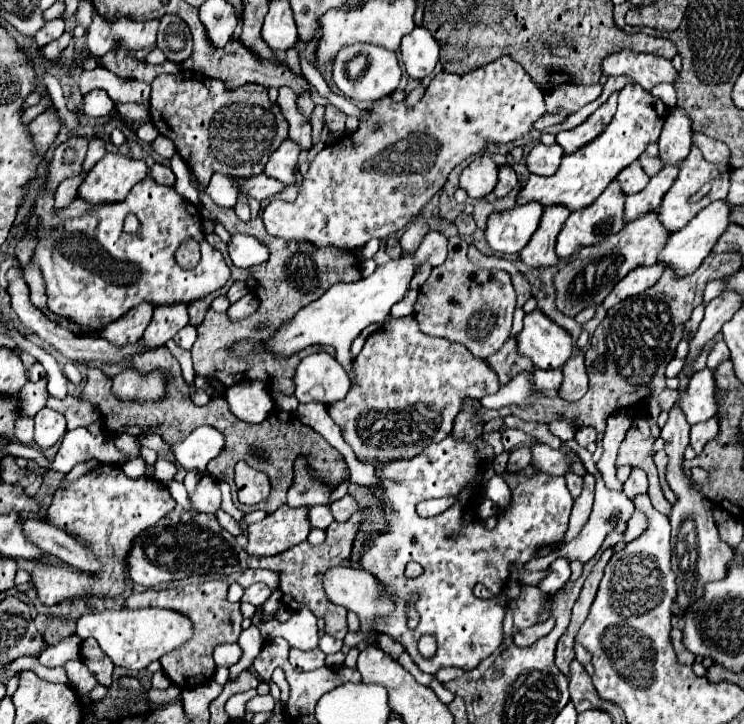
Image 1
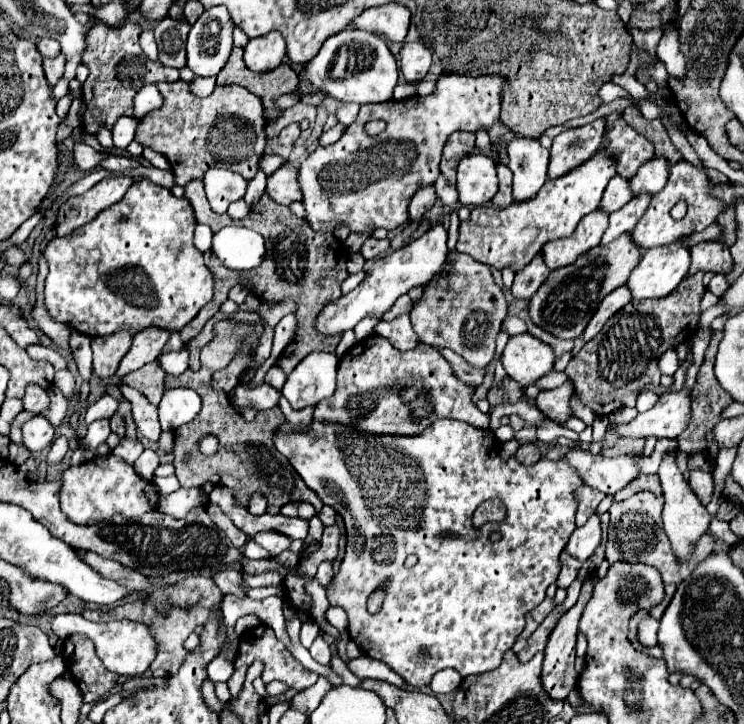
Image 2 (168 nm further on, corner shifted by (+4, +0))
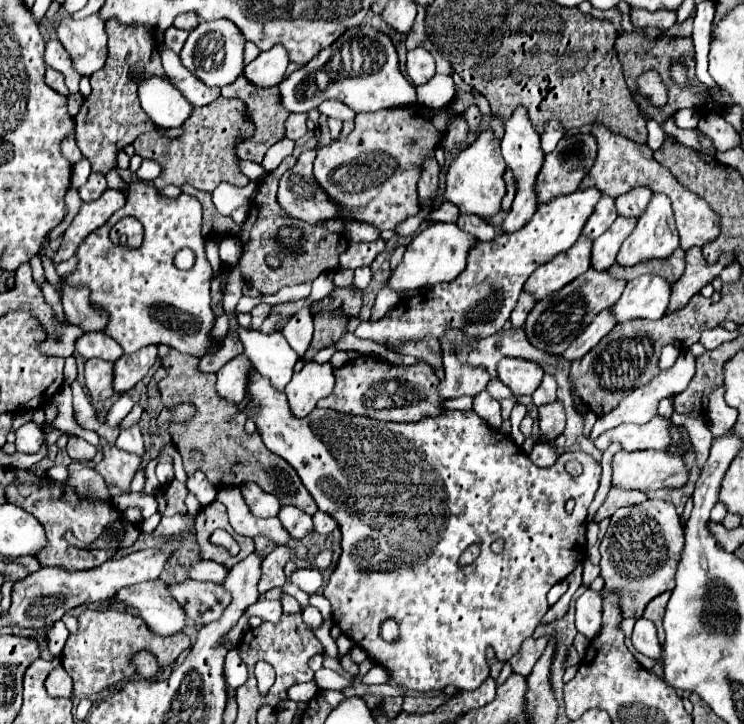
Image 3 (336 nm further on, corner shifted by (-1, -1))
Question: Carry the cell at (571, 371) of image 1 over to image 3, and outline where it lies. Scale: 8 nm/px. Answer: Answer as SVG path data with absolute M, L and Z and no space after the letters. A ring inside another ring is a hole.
M560 402L540 406L538 418L540 418L540 438L542 438L542 442L550 442L564 432L566 418L564 418L564 408L562 408Z

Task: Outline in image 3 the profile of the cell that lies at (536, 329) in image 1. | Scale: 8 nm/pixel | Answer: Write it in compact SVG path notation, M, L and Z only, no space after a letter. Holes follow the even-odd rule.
M502 358L496 370L498 370L498 380L506 384L514 396L534 394L544 376L544 370L538 364L518 358Z

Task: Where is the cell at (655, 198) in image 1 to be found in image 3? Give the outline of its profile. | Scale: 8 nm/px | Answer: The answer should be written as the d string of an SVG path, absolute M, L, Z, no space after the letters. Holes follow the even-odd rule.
M616 218L614 224L600 238L594 240L590 254L594 270L608 270L614 264L614 258L626 236L632 232L634 222L636 222L634 218Z

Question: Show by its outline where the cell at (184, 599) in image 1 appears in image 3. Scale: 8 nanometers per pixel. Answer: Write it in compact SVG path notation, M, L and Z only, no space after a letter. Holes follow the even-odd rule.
M110 608L110 610L84 610L78 616L78 632L70 634L66 640L66 646L62 650L62 664L74 682L72 694L78 698L84 698L84 696L102 692L120 680L130 678L134 674L132 658L140 650L152 652L156 656L160 668L166 668L186 648L190 648L190 638L182 632L164 638L164 636L154 634L142 618L136 618L128 612L114 610L114 608Z

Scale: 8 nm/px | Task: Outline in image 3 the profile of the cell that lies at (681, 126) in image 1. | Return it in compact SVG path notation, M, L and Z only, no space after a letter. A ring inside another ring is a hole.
M634 188L616 198L616 212L622 218L638 218L644 212L650 198L652 192L648 188Z

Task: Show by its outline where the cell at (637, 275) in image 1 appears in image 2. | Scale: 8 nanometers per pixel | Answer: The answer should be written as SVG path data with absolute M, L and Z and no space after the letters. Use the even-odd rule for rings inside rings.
M627 285L617 287L613 293L609 293L609 295L601 301L601 305L599 305L599 309L595 311L593 319L589 321L589 325L587 325L585 333L583 333L585 341L593 339L593 337L601 331L601 327L605 325L605 321L607 321L609 317L613 317L619 309L623 309L629 301L631 301L631 297L629 297L629 287L627 287Z

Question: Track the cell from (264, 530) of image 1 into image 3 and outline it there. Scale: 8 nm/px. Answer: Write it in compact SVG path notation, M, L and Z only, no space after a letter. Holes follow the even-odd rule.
M276 546L262 562L262 578L258 584L260 594L268 592L266 590L266 582L270 582L268 586L272 588L280 588L286 584L286 576L284 576L284 566L286 562L292 558L292 550L288 546Z

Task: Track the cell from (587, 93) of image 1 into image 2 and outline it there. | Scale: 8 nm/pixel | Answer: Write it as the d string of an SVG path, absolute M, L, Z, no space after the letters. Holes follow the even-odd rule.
M609 81L609 83L605 83L605 85L601 87L599 95L601 95L603 103L609 103L609 101L613 101L613 99L621 97L621 95L623 95L623 89L621 89L619 85L615 85L615 83L611 83L611 81Z

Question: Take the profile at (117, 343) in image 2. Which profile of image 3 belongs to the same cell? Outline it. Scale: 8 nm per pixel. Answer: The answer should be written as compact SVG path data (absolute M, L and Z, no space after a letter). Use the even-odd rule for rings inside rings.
M92 358L86 362L84 378L86 378L86 390L92 398L96 400L108 400L114 390L112 390L112 380L114 380L114 364L104 362L98 358Z

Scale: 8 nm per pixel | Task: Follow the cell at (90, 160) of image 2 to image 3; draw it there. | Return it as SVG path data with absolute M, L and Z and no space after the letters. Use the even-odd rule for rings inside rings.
M82 158L74 168L72 168L72 188L80 188L90 176L90 162Z

